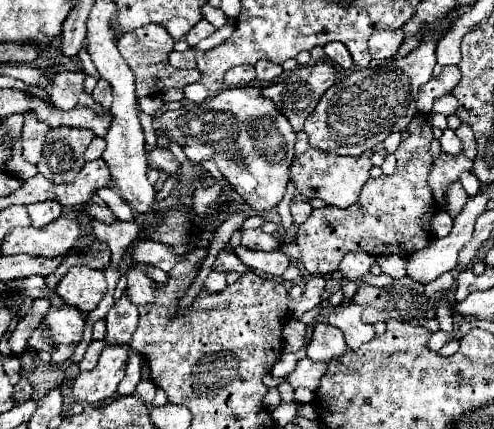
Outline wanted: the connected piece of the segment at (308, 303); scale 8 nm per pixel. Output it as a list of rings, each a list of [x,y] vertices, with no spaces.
[[[311,276],[305,284],[305,290],[303,290],[303,296],[301,296],[301,302],[295,306],[295,312],[293,312],[293,318],[301,318],[303,312],[319,306],[321,302],[321,294],[325,290],[325,278],[323,276]]]

